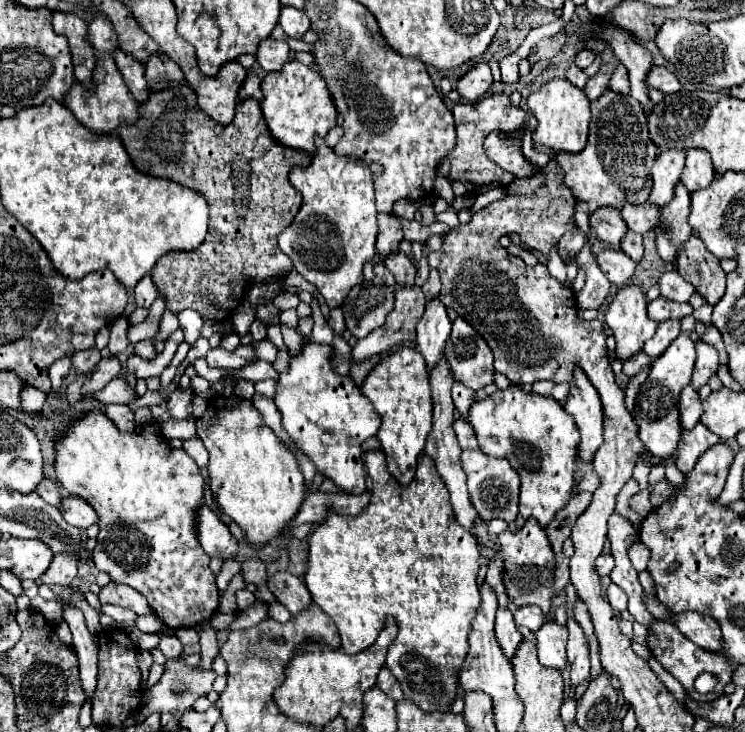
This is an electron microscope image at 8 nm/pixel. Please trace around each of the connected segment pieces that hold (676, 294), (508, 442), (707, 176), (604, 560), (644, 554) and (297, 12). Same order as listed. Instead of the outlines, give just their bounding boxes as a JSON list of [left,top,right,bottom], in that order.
[[658,269,696,303],[468,385,580,527],[680,149,714,193],[596,555,614,575],[628,541,650,571],[280,7,310,39]]

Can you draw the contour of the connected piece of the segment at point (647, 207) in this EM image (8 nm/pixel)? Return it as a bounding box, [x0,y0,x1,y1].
[622,203,660,233]

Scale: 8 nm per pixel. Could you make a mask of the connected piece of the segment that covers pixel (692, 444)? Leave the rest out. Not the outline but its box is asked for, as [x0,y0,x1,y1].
[676,423,720,473]

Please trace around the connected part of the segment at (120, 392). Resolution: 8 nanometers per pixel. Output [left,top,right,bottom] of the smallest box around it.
[92,377,138,405]

